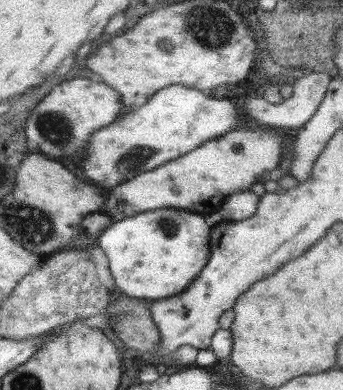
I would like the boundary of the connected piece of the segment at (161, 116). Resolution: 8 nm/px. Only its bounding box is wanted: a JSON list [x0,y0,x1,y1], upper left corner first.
[83,85,241,191]

